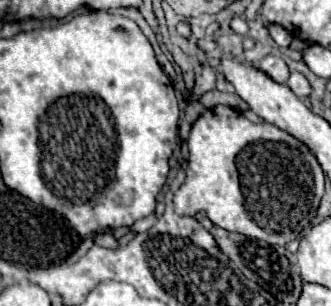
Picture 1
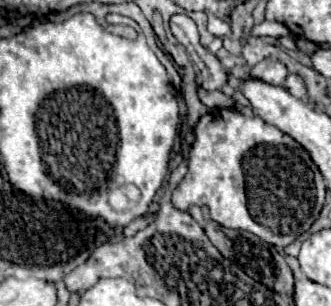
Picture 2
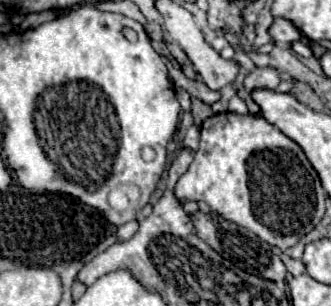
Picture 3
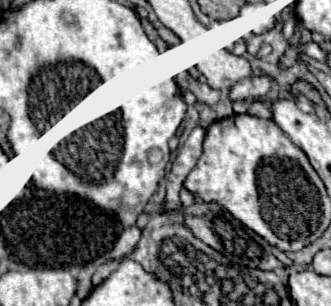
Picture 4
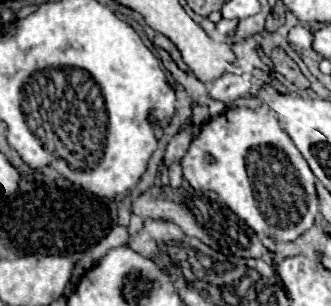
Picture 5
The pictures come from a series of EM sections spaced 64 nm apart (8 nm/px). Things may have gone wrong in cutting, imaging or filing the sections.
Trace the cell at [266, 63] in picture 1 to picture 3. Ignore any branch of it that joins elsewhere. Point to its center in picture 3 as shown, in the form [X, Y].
[261, 78]

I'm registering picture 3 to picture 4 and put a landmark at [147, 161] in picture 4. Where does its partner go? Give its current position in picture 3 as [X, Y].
[142, 157]

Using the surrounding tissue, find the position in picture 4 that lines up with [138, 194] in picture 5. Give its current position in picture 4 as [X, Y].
[147, 201]

